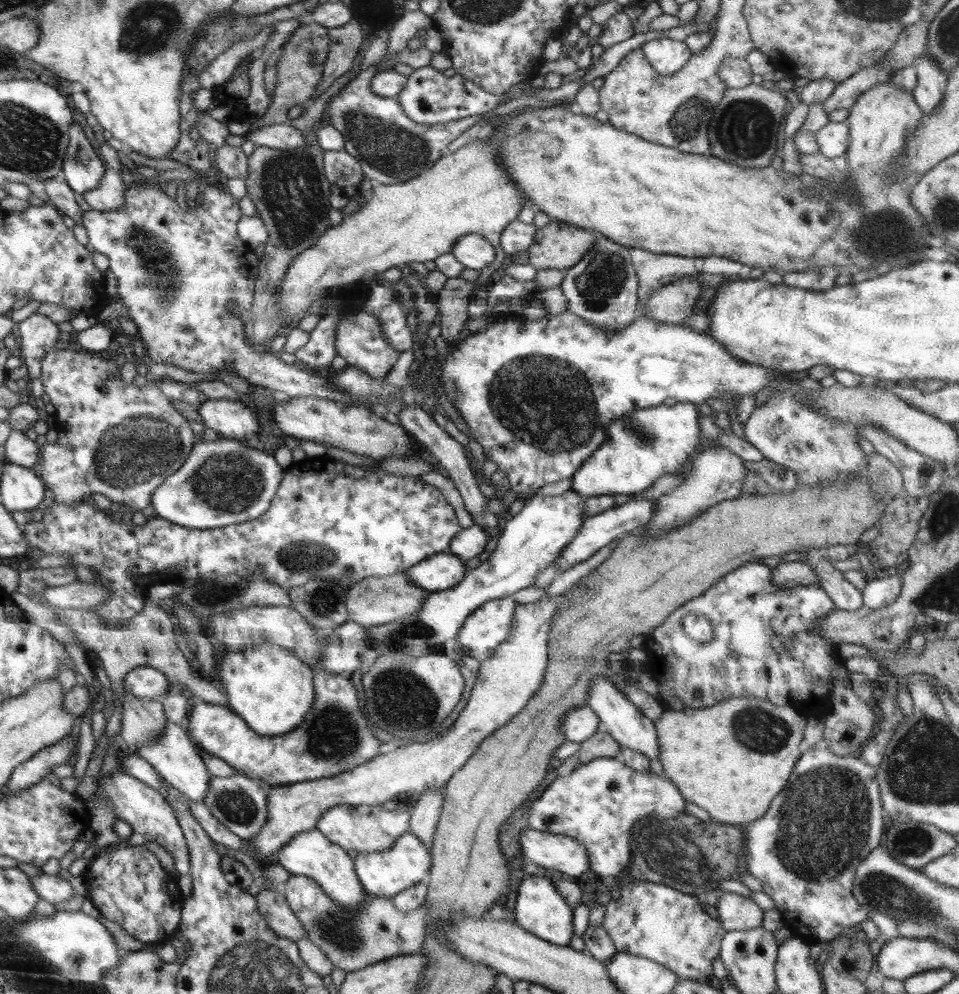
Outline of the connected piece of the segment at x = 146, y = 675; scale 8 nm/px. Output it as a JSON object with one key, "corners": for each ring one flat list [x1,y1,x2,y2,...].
{"corners":[[149,666,130,670,123,681,123,690,136,698,162,700,170,693,170,678]]}

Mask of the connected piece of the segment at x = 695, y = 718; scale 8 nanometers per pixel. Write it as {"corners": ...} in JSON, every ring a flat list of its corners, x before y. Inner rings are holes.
{"corners":[[757,697,733,698,700,709,667,709,655,720,660,747,659,761,664,776,678,787,686,800,710,814,712,821,740,824,743,827,764,816,772,798,789,782,794,765,802,754,801,740,806,723,806,718,794,708,776,706]]}

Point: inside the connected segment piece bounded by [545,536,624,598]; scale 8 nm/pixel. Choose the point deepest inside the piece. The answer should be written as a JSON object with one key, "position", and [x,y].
{"position":[565,580]}

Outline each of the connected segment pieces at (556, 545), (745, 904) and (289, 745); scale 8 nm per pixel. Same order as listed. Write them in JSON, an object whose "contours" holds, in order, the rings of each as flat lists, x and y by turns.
{"contours":[[[570,489,557,496,535,494,532,499,528,499,522,510,506,523,504,530,498,537,496,549,490,553,489,558,477,568,468,570,460,583,452,588,430,593,425,598,425,603,422,603,422,606,409,616,395,620,393,623,369,627,367,636,370,640,370,652,366,654,366,660,374,662,377,656,390,654,391,652,402,652,412,657,421,657,426,656,429,651,440,650,446,640,457,638,464,621,479,606,489,600,511,596,514,592,522,590,522,588,533,586,538,573,559,556,561,550,576,536,578,529,586,520,583,516,583,506,581,504,584,503,584,500,581,500,581,496,582,494]],[[721,893,715,904,721,927,727,931,762,927,764,910,751,898,736,893]],[[316,671,313,682,316,700,310,706,310,712,306,712,306,719,300,725,284,736,258,735,231,709,203,702,196,702,192,707,191,716,184,723,185,731,198,751,222,758,243,775,258,780,266,790,270,786,289,786,334,776,378,756,381,742,366,726,349,676]]]}

